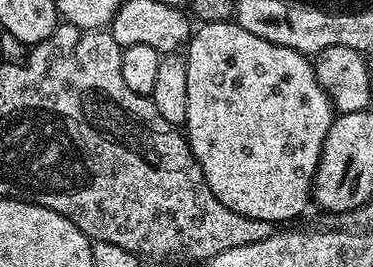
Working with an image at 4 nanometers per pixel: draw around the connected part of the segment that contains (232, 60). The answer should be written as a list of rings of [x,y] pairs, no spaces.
[[[233,20],[199,24],[185,50],[188,67],[188,115],[184,136],[200,163],[212,195],[236,215],[277,223],[290,223],[306,209],[322,144],[336,110],[314,74],[311,58],[288,47],[268,43]]]

